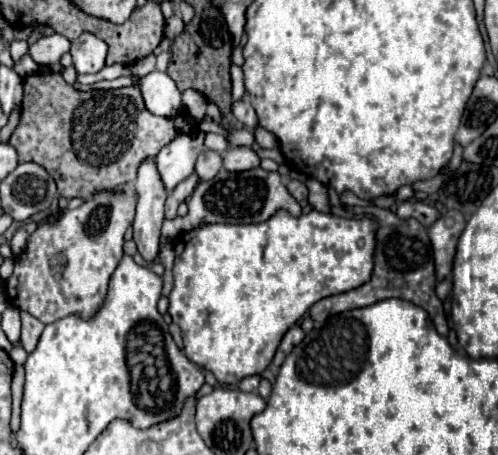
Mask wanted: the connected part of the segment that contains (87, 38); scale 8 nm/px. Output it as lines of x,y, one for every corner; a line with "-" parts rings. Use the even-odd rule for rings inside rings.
82,32
72,42
72,48
70,48
74,68
78,70
78,74
100,72
104,68
106,50
108,50
108,46
104,44
104,40
100,40
98,36
94,36
90,32

